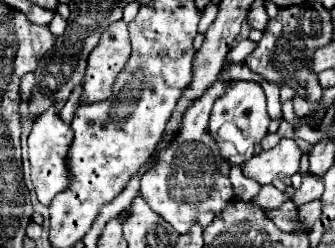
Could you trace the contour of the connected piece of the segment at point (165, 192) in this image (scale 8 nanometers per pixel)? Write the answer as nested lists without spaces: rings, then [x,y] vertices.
[[[218,78],[204,96],[196,98],[182,116],[182,128],[172,138],[168,148],[162,148],[154,162],[148,164],[148,170],[140,178],[140,192],[148,206],[164,216],[176,232],[190,232],[192,224],[200,224],[202,228],[210,226],[214,218],[226,208],[226,204],[234,202],[234,188],[230,184],[230,168],[228,160],[224,160],[216,148],[216,140],[212,140],[208,132],[208,116],[214,100],[218,100],[232,80]]]

